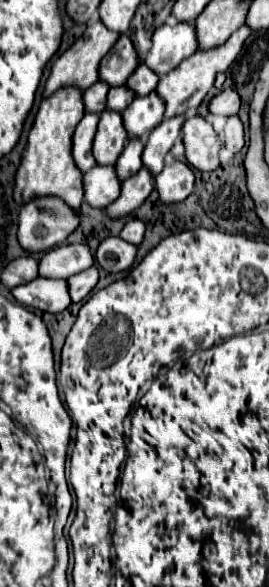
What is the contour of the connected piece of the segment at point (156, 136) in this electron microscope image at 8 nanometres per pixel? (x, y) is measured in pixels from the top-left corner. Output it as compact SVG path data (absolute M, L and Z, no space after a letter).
M174 116L170 120L164 120L162 124L158 124L150 132L150 136L146 138L144 152L142 152L142 164L154 176L162 172L162 168L164 168L164 156L168 154L168 150L176 142L182 124L184 124L184 116Z

